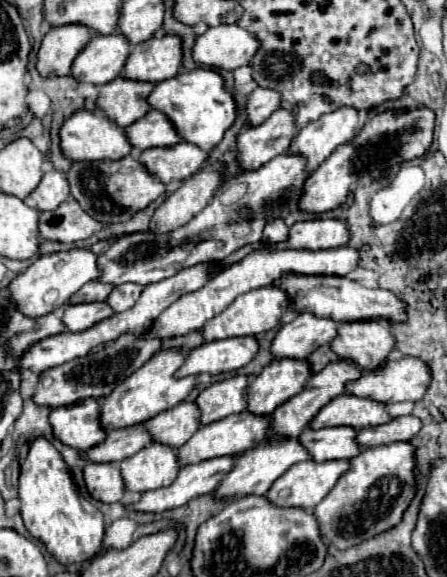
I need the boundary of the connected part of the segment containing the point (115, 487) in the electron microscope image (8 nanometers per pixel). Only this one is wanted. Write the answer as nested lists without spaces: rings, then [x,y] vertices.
[[[89,461],[85,465],[83,473],[85,473],[87,489],[95,499],[99,499],[103,503],[121,501],[121,497],[125,493],[125,481],[123,481],[117,465]]]

